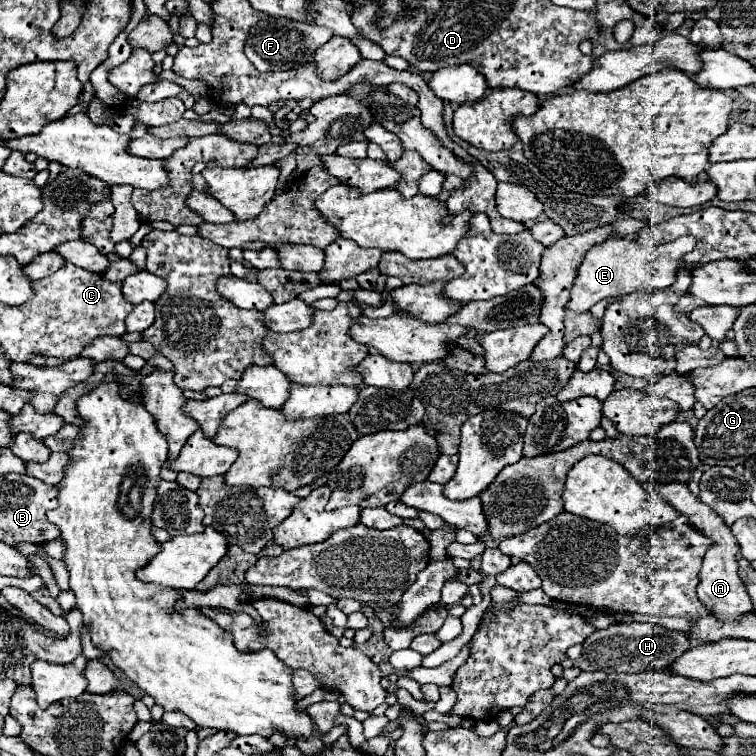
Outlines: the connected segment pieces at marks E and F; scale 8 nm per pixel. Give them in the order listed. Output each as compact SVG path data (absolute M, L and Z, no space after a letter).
M680 236L674 242L660 244L652 254L638 240L632 238L608 238L602 244L592 246L584 262L578 266L578 274L574 278L572 294L568 308L576 312L588 312L596 302L606 296L624 296L632 294L640 288L668 288L676 280L676 272L682 268L680 260L696 246L696 238Z
M274 18L258 22L250 28L250 34L246 38L246 56L254 62L254 66L260 72L268 70L290 70L294 64L304 64L312 60L312 52L322 46L332 36L332 30L316 26L316 24L304 24L288 18Z

